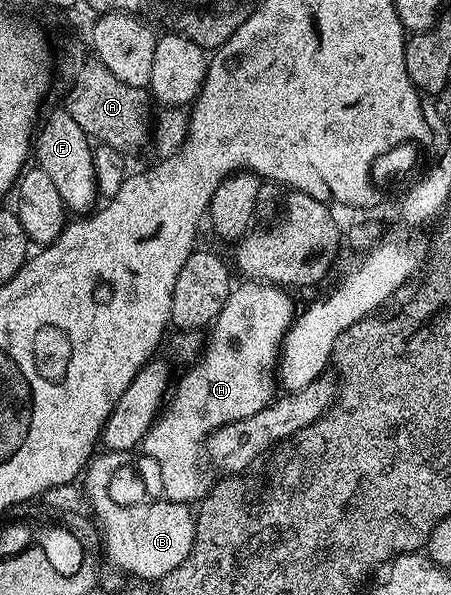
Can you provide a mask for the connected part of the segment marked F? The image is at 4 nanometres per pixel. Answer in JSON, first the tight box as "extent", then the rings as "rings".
{"extent":[33,106,98,216],"rings":[[[58,106],[40,119],[34,137],[33,158],[43,172],[47,172],[58,189],[66,209],[73,214],[83,216],[92,211],[98,199],[97,177],[93,164],[94,147],[79,124],[71,118],[69,111]]]}

